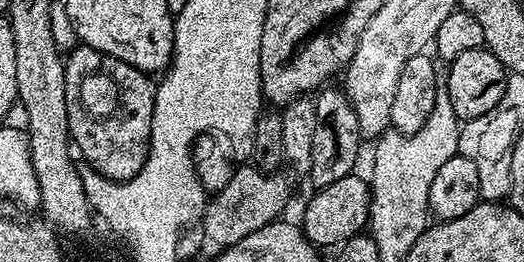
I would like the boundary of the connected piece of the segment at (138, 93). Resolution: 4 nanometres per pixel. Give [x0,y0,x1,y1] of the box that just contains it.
[65,45,157,183]

